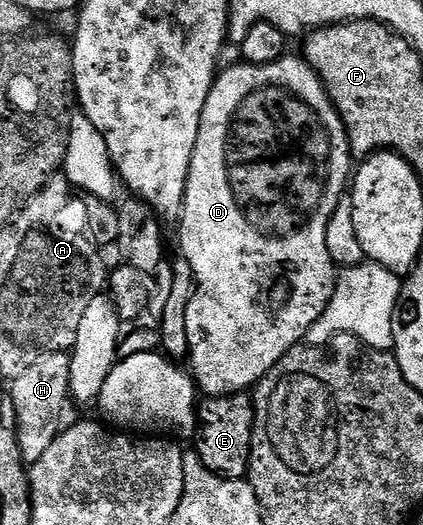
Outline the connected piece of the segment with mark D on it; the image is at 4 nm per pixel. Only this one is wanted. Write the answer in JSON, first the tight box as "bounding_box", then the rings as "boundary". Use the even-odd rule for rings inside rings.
{"bounding_box":[177,54,353,397],"boundary":[[[288,54],[268,64],[240,62],[224,67],[215,77],[209,98],[205,98],[205,110],[201,110],[197,146],[193,150],[183,211],[177,223],[179,248],[191,263],[191,272],[195,275],[191,301],[187,303],[185,314],[189,325],[189,365],[198,391],[204,397],[231,396],[234,392],[254,389],[269,374],[269,370],[277,366],[280,358],[306,337],[307,331],[321,318],[335,293],[337,265],[329,258],[326,234],[333,210],[337,210],[341,198],[348,191],[353,176],[353,157],[343,120],[336,112],[326,86],[319,81],[318,74],[307,65],[306,60],[295,56]],[[329,122],[333,140],[333,152],[327,160],[329,172],[299,172],[297,180],[301,182],[295,186],[295,190],[303,192],[299,200],[311,206],[311,210],[287,232],[267,230],[255,224],[243,202],[237,198],[233,172],[247,166],[273,166],[289,160],[303,160],[309,142],[313,142],[313,138],[321,132],[329,130]],[[295,236],[297,254],[267,256],[267,242],[291,242]]]}

